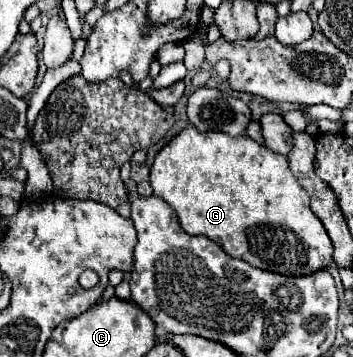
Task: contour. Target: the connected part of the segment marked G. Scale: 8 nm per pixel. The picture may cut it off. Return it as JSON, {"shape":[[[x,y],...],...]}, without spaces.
{"shape":[[[187,126],[155,156],[149,180],[153,192],[177,212],[179,224],[187,234],[211,238],[231,258],[283,276],[307,276],[329,268],[333,262],[331,238],[321,220],[311,212],[309,194],[291,174],[287,158],[263,148],[249,136],[231,138],[223,132],[201,134],[193,126]]]}

